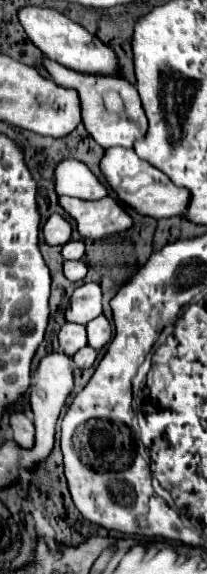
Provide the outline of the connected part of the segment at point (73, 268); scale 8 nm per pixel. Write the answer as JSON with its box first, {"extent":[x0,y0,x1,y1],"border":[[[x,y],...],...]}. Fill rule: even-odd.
{"extent":[64,261,88,281],"border":[[[64,261],[64,275],[70,281],[82,281],[88,273],[88,265],[84,261]]]}

